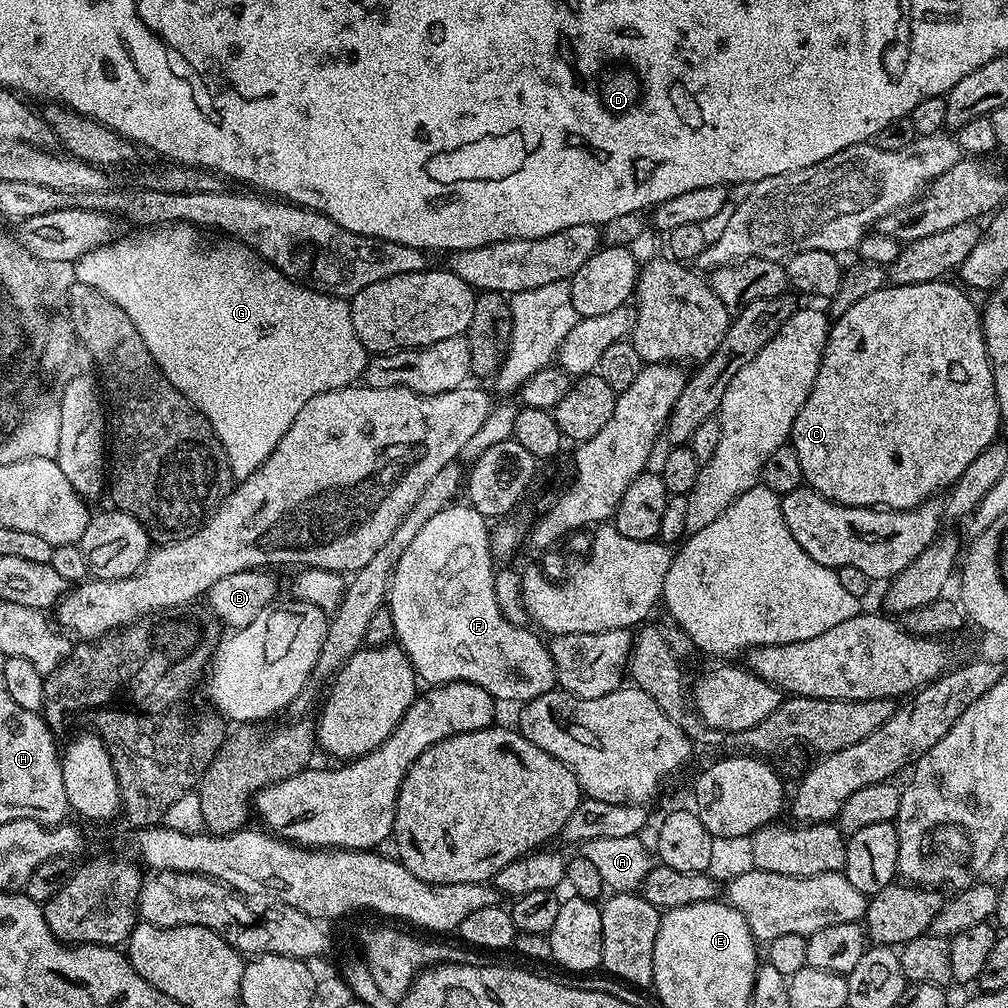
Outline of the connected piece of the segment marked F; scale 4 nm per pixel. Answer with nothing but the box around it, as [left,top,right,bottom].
[386,502,557,702]

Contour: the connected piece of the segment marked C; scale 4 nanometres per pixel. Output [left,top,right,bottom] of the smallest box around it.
[790,279,1002,508]

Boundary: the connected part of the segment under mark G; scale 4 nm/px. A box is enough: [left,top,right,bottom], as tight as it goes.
[74,223,370,481]

